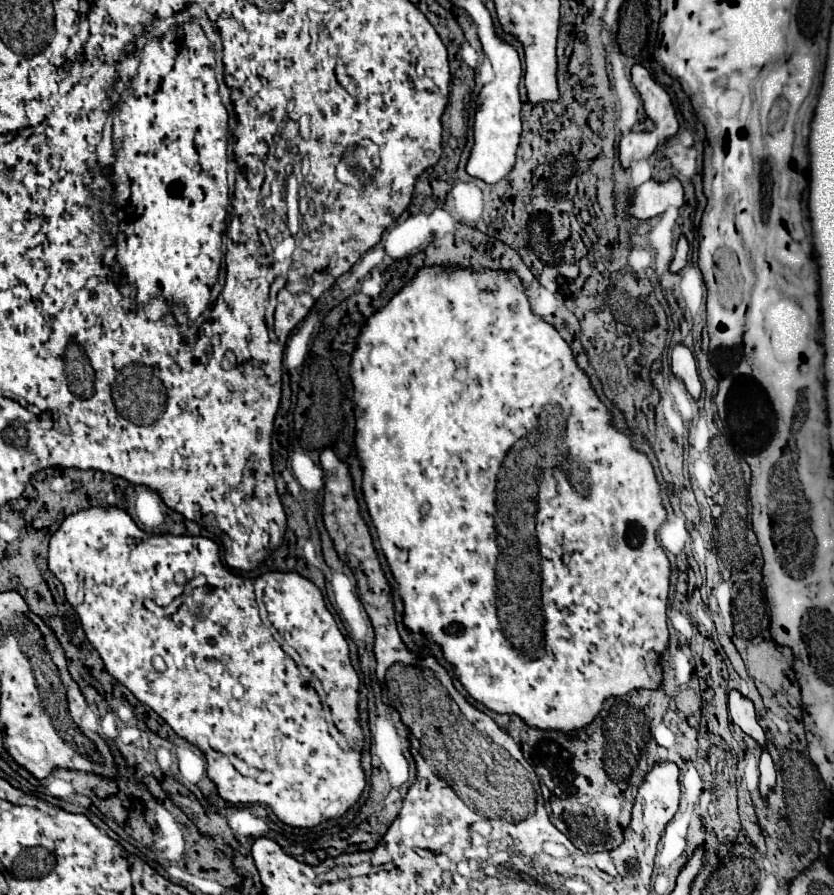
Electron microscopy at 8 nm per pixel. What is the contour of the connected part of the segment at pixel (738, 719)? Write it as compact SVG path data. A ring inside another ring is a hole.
M730 691L730 701L728 701L728 709L730 709L730 717L736 725L742 727L742 731L750 737L754 737L758 741L758 745L764 747L766 737L764 737L764 729L758 723L758 715L756 715L756 707L754 703L744 697L740 691Z

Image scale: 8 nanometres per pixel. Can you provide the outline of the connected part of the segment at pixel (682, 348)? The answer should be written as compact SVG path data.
M678 343L672 351L672 373L684 381L688 393L694 399L700 399L704 385L698 373L698 363L696 363L694 353L684 343Z

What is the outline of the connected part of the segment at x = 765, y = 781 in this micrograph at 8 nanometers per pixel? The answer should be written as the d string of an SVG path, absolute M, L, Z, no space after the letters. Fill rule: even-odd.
M764 751L762 759L760 759L760 793L762 793L762 797L766 799L774 787L776 787L776 767L774 767L772 757Z

